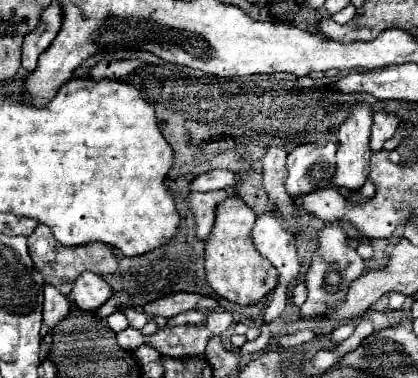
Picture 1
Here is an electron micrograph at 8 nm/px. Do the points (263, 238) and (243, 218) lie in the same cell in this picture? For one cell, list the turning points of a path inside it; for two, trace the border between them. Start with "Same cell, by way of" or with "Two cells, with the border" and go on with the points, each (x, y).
Two cells, with the border (257, 215), (252, 230), (253, 243), (256, 245), (256, 250), (279, 272), (279, 284), (276, 289)

